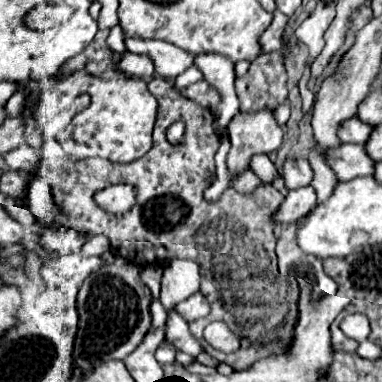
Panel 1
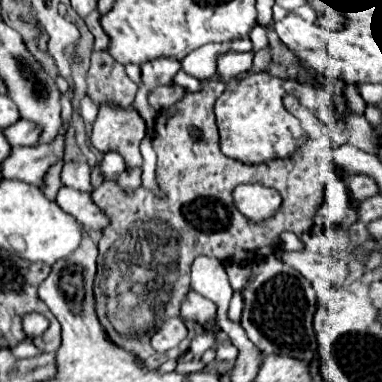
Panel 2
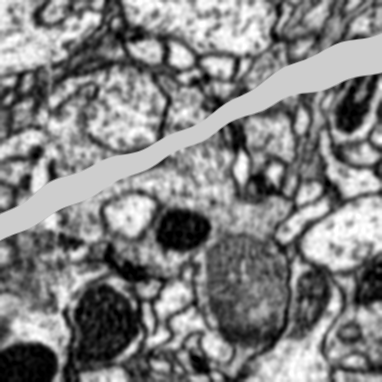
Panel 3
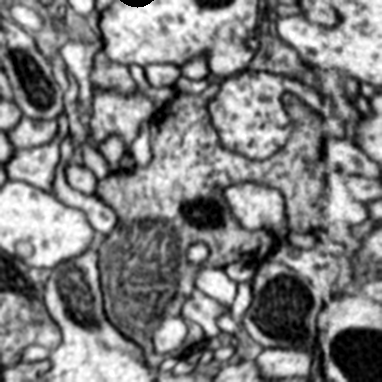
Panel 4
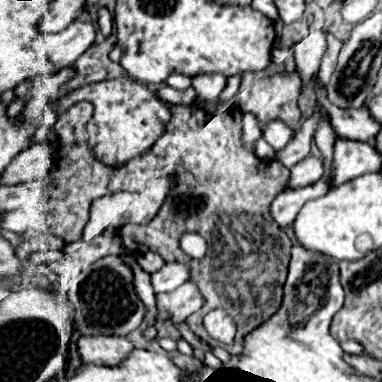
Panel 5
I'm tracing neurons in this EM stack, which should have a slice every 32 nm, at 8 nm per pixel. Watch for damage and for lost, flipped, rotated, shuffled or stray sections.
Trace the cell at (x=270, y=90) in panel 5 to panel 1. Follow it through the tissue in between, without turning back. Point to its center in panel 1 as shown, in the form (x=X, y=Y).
(x=250, y=133)

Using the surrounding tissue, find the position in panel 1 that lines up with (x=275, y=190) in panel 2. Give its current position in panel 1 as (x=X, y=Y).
(x=98, y=188)

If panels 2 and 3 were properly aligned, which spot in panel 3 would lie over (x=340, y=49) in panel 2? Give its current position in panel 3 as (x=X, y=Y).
(x=39, y=44)

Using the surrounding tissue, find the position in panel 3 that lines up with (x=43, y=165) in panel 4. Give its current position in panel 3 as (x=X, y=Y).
(x=344, y=181)

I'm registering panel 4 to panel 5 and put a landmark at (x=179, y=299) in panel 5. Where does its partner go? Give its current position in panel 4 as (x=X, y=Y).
(x=210, y=308)

